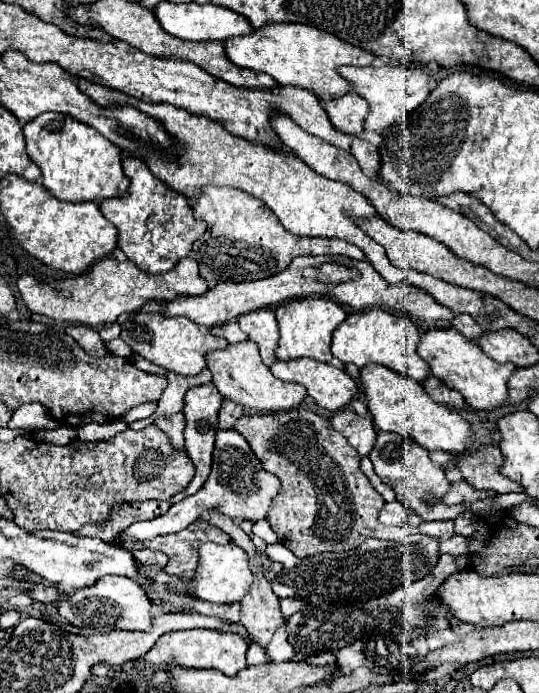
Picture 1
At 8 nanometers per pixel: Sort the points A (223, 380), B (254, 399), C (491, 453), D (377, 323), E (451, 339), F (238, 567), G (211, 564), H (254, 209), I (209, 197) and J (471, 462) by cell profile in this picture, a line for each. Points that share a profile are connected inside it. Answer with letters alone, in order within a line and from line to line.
A B
C J
D
E
F G
H I

